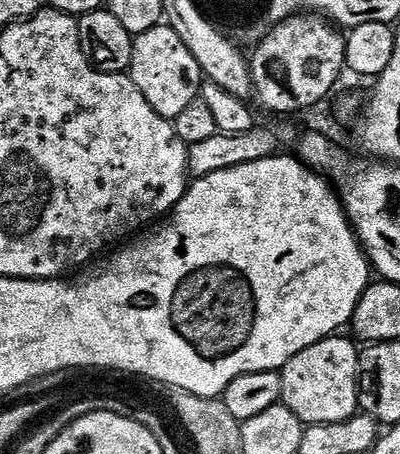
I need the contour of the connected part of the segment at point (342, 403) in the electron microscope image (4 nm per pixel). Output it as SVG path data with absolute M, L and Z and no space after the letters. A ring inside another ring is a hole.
M342 336L327 337L325 341L312 343L312 347L304 347L304 351L296 354L280 370L280 377L282 377L281 404L286 405L288 411L292 411L292 415L296 415L296 419L302 421L303 426L315 425L316 423L347 421L349 417L353 417L359 412L358 378L360 374L358 372L358 359L360 349L353 340L350 342L348 338Z

